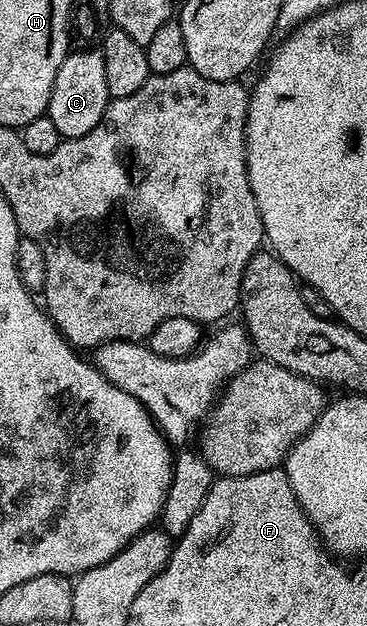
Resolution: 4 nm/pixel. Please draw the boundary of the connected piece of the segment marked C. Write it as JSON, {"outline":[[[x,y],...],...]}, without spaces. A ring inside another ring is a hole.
{"outline":[[[99,49],[72,50],[61,61],[57,78],[53,81],[53,93],[49,97],[47,115],[57,125],[57,133],[63,139],[76,139],[89,133],[101,121],[112,97],[109,85],[105,85],[105,57]]]}

